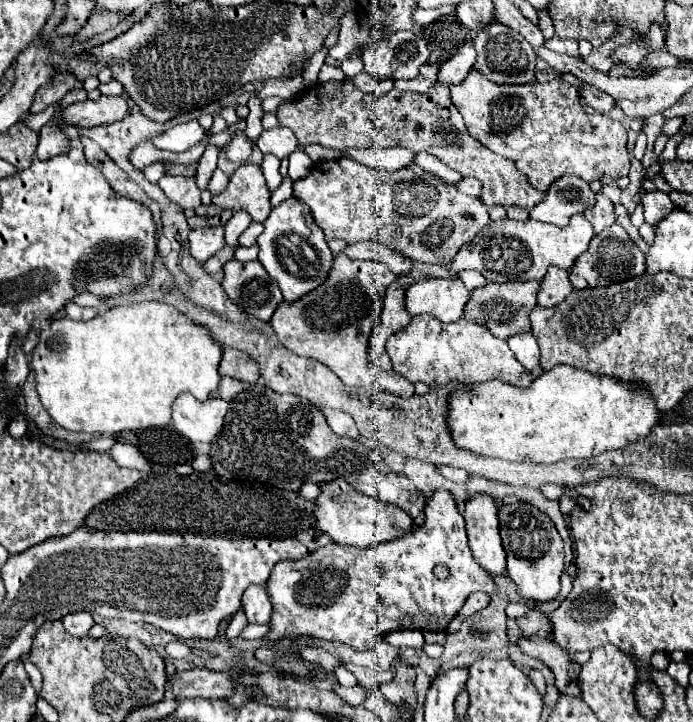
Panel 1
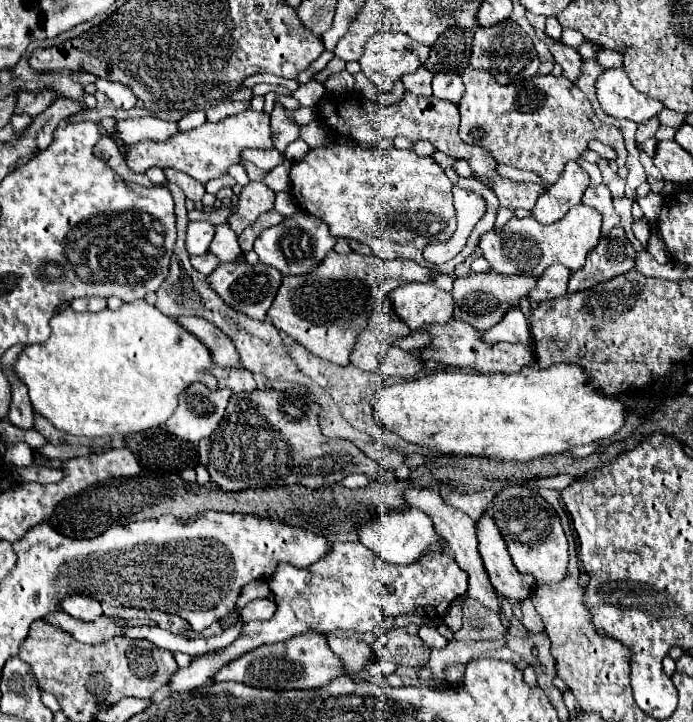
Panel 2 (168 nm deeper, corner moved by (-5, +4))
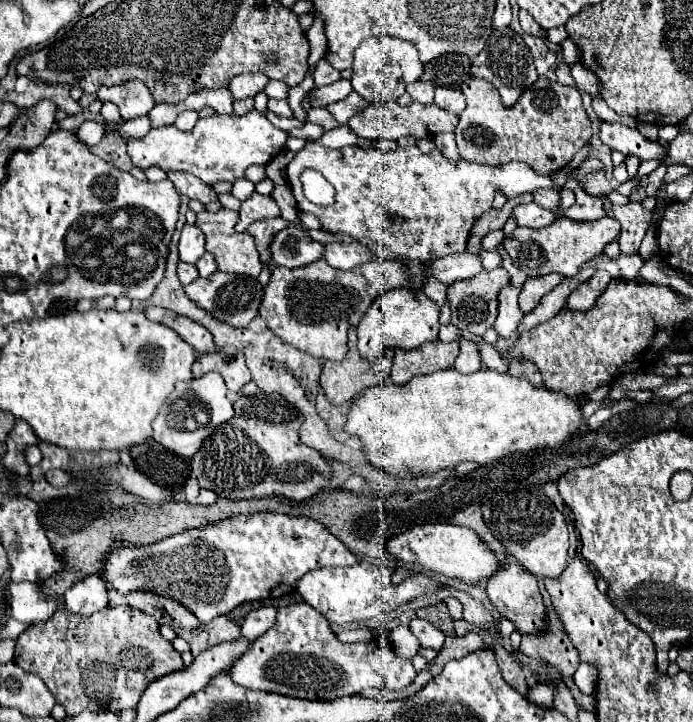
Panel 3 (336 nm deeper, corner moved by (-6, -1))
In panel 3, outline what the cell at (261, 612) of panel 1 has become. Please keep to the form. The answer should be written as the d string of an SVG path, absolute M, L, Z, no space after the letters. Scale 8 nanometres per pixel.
M264 605L264 607L248 613L248 617L242 623L242 635L246 639L254 641L260 635L264 635L274 623L276 623L276 607Z

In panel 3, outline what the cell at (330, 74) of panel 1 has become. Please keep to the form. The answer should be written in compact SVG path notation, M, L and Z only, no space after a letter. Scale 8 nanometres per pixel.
M236 75L230 85L228 91L232 93L232 101L240 101L246 97L256 97L256 93L260 93L264 89L264 85L268 83L268 79L264 75Z

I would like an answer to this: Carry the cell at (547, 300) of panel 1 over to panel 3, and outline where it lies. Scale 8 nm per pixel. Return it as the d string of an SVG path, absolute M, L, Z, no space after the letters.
M548 273L548 275L542 275L542 277L526 279L524 285L522 285L522 293L520 293L522 313L532 313L532 307L536 307L546 293L550 293L556 285L560 285L562 279L564 277L558 275L558 273Z

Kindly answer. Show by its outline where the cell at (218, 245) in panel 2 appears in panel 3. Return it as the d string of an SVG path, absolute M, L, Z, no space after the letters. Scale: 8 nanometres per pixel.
M204 253L204 255L200 257L200 261L196 261L196 269L198 269L198 275L200 275L200 277L212 275L212 273L216 271L216 263L214 263L212 253Z

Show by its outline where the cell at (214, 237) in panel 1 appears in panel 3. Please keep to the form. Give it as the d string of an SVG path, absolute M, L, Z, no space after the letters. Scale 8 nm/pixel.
M184 225L180 243L178 243L178 251L180 251L180 261L196 263L206 251L204 249L204 233L196 225Z

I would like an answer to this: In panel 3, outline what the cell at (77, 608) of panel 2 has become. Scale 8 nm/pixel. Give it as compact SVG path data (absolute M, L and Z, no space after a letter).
M98 573L88 575L64 593L64 601L66 609L70 609L72 613L92 615L108 607L108 587Z

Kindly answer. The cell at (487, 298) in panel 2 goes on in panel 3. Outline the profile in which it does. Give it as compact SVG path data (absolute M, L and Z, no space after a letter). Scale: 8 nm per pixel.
M504 267L494 271L482 271L476 277L470 277L468 281L456 281L448 287L448 303L452 309L452 325L462 331L472 331L476 335L482 335L486 329L490 329L496 321L498 313L498 293L502 287L510 283L508 271Z

